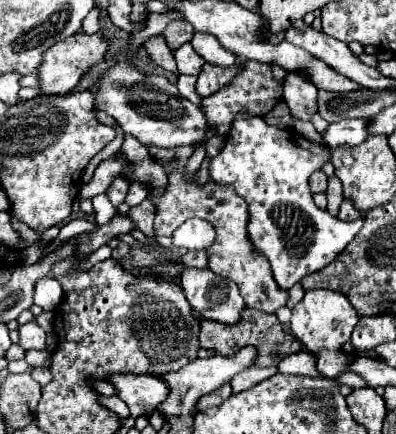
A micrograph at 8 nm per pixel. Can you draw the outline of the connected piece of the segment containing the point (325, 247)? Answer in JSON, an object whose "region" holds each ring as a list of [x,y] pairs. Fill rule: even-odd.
{"region":[[[239,112],[235,116],[223,150],[209,162],[209,178],[217,186],[233,186],[235,192],[247,202],[249,240],[261,256],[267,256],[279,288],[289,290],[303,276],[313,274],[333,262],[335,256],[361,230],[361,218],[345,222],[313,204],[309,176],[329,162],[329,156],[335,148],[365,142],[369,138],[369,120],[345,118],[333,122],[323,132],[321,144],[311,142],[289,128],[270,125],[262,117],[247,118],[244,113],[247,112]],[[247,130],[249,132],[245,132]]]}

